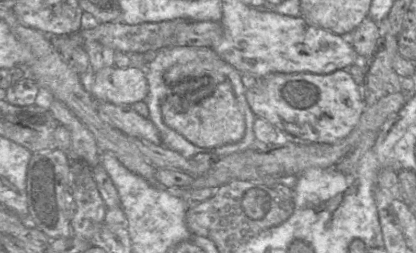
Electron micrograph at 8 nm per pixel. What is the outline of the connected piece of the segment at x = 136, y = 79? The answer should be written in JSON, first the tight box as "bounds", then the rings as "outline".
{"bounds":[80,67,148,105],"outline":[[[107,67],[88,74],[80,75],[83,86],[90,92],[92,97],[99,101],[107,101],[116,105],[132,105],[144,101],[148,94],[148,81],[143,69],[128,67]]]}

